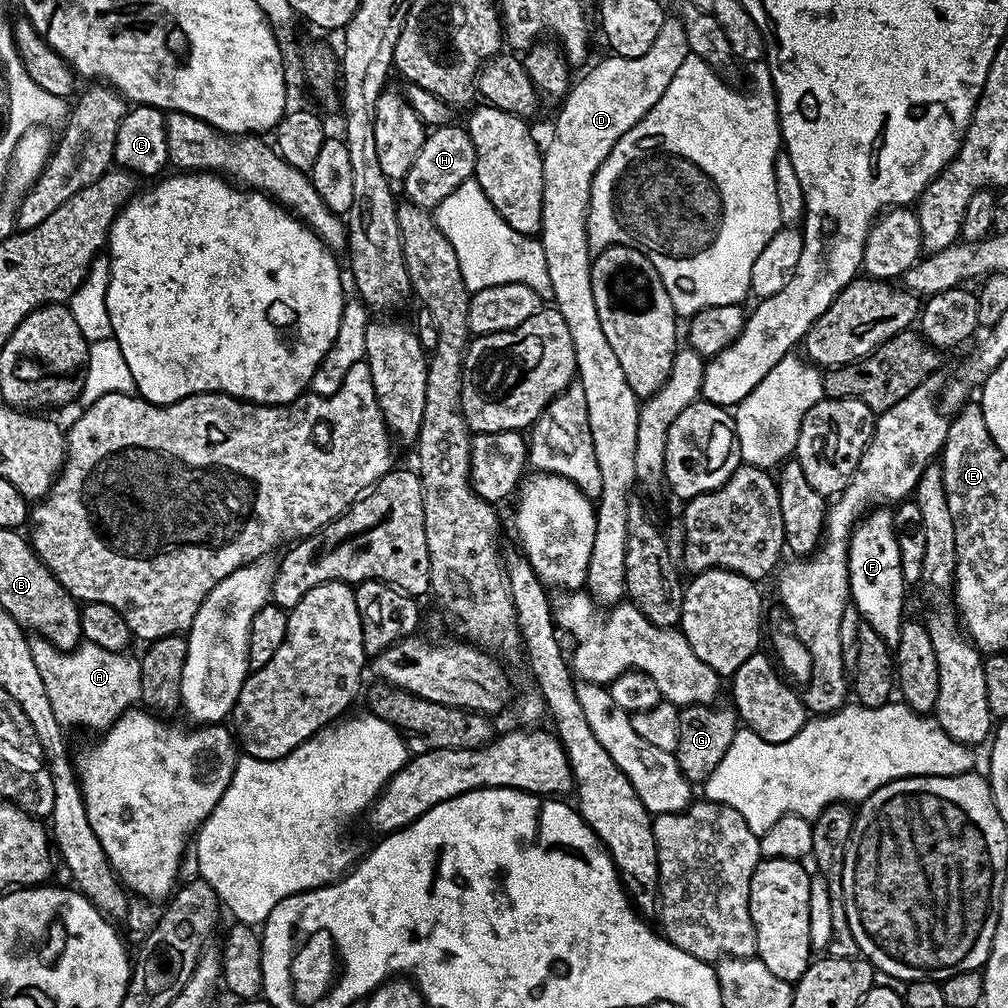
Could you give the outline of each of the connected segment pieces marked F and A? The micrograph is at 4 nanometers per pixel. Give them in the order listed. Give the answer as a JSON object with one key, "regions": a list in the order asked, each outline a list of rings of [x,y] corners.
{"regions":[[[[888,510],[869,511],[852,530],[852,536],[848,539],[848,590],[851,603],[860,611],[861,621],[870,625],[890,646],[895,646],[900,640],[900,628],[906,619],[904,613],[906,581],[902,574],[902,562],[896,541],[896,522],[891,511],[884,511]]],[[[33,635],[29,639],[30,658],[34,658],[34,666],[38,666],[38,674],[42,678],[42,686],[46,686],[46,698],[50,698],[50,706],[54,710],[54,718],[58,718],[58,722],[65,726],[77,724],[80,728],[100,728],[99,730],[107,730],[122,713],[129,711],[133,707],[132,703],[137,703],[140,700],[140,661],[134,655],[128,656],[124,652],[111,652],[110,650],[102,650],[102,646],[94,646],[93,644],[84,642],[72,649],[70,652],[63,652],[61,648],[55,646],[48,640],[43,640],[41,636]]]]}

